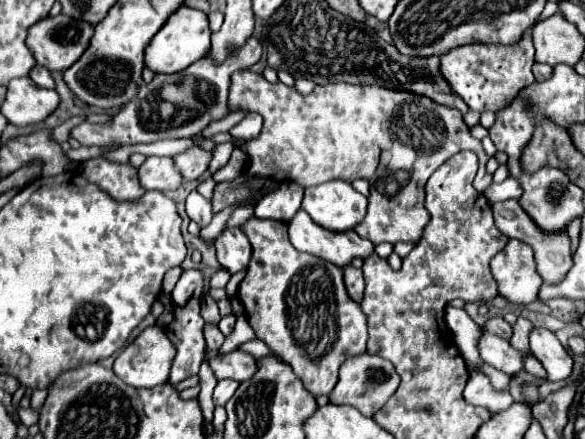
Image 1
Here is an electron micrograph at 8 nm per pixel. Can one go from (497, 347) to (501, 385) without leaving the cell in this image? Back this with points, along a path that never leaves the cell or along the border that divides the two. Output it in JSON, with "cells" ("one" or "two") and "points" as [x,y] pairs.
{"cells":"two","points":[[484,362],[489,363],[491,367],[495,367],[495,369],[503,371],[503,373],[506,373],[507,375],[511,376]]}

